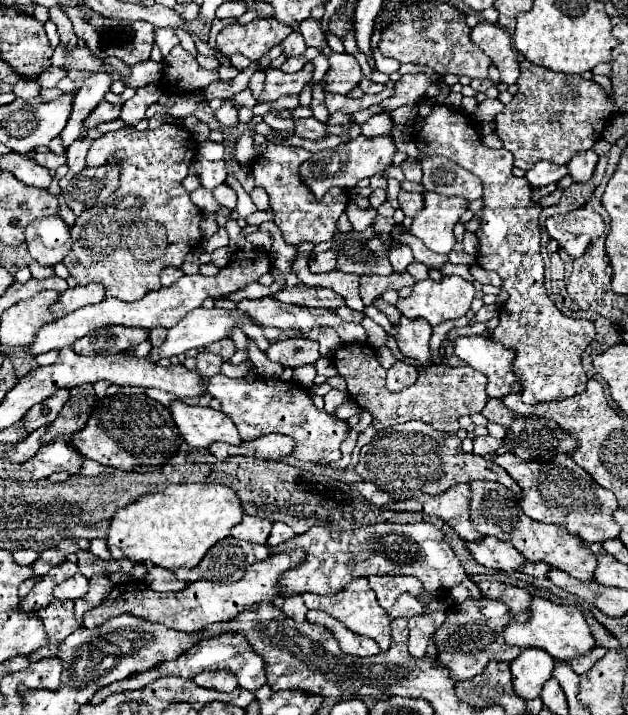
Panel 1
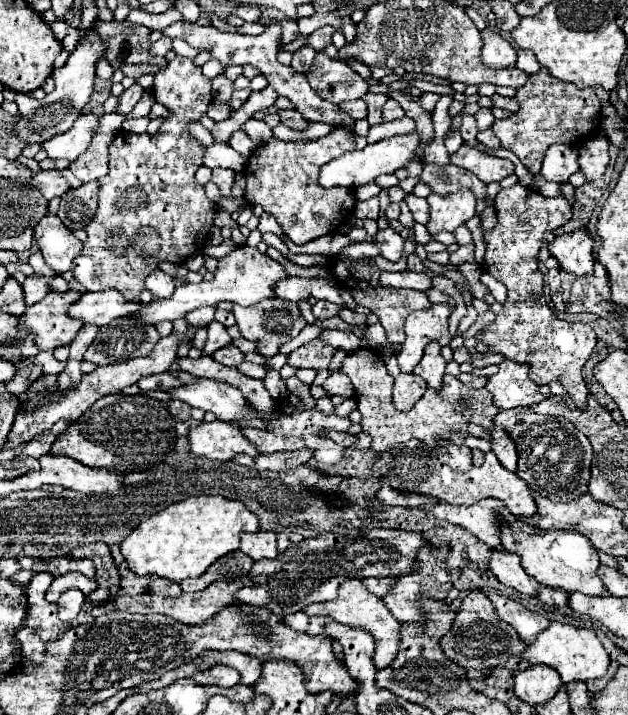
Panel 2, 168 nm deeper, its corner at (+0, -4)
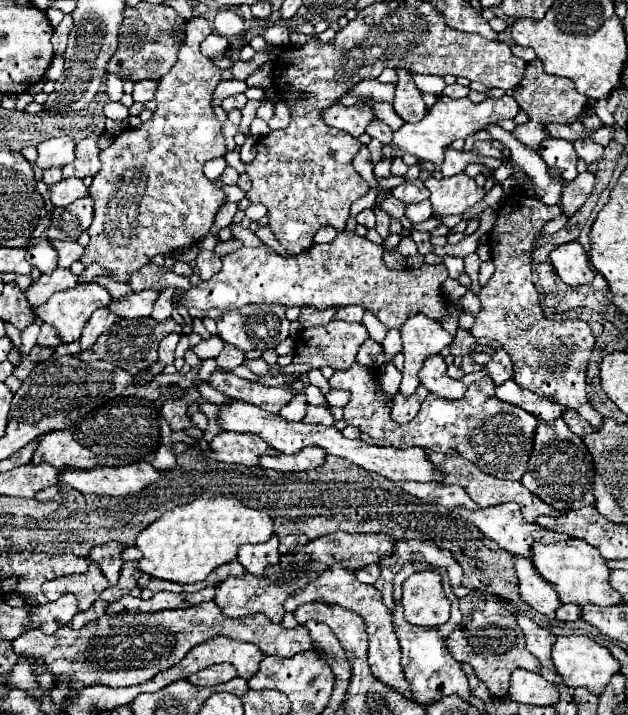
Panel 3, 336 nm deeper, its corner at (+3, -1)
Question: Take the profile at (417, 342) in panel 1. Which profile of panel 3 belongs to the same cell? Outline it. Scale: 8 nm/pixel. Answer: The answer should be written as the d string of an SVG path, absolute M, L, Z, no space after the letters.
M431 355L431 357L427 357L423 369L419 371L419 381L429 391L433 391L437 397L461 399L463 393L469 389L469 385L473 385L477 379L481 379L485 375L487 375L487 371L481 369L475 373L469 373L469 383L461 383L447 375L447 363L443 361L441 355Z

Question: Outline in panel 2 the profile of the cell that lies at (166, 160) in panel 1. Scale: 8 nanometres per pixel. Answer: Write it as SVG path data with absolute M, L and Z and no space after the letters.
M176 56L166 70L154 76L152 89L155 101L164 105L170 115L154 136L122 132L110 144L110 172L108 176L98 180L98 210L94 220L84 228L88 240L82 254L74 260L72 266L74 278L88 292L114 288L120 290L126 298L140 300L146 274L156 270L158 262L180 262L180 254L198 252L204 246L206 232L214 224L216 204L206 198L204 186L200 186L194 178L196 170L204 164L202 160L206 154L206 146L190 134L190 124L200 120L208 112L208 106L212 102L212 80L202 74L201 67L194 60Z

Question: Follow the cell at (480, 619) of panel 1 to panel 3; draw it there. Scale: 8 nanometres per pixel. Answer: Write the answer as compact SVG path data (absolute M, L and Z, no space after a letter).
M471 591L467 597L459 599L459 609L463 613L463 619L459 627L445 639L447 649L459 663L469 663L475 667L475 675L489 687L489 691L497 697L507 695L509 689L509 677L513 669L521 667L527 671L539 671L539 659L535 659L525 649L525 637L511 615L509 609L505 609L505 601L485 593L485 591Z

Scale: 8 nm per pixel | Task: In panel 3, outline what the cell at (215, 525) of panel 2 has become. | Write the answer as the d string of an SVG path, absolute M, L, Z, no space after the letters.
M233 497L195 499L183 507L163 513L161 519L147 525L137 535L137 549L143 557L137 561L139 571L151 577L195 583L203 581L215 567L237 557L237 547L243 543L263 543L273 535L273 521L269 515L245 507Z

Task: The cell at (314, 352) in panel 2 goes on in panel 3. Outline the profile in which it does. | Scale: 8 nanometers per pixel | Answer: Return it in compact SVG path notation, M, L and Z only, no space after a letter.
M337 319L327 325L303 329L297 337L293 363L307 363L317 369L321 369L325 365L329 365L333 369L347 369L355 361L355 355L367 337L369 337L367 329L361 323L347 323L347 321L337 321Z

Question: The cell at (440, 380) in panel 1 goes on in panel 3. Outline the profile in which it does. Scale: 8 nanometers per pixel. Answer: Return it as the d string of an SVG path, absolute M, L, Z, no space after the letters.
M355 361L347 371L335 371L333 377L329 379L329 387L351 391L351 401L349 405L345 405L347 425L359 427L371 439L383 441L383 445L395 449L423 447L441 453L453 449L461 453L467 461L475 463L479 469L487 471L489 475L509 479L509 481L519 481L527 469L527 459L531 455L531 445L533 445L531 437L535 433L537 419L531 413L511 403L499 401L495 397L491 377L483 377L475 381L465 393L465 397L459 401L441 399L435 393L429 393L417 417L405 425L399 425L391 419L387 393L381 387L377 371Z

